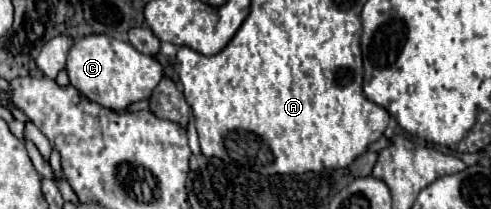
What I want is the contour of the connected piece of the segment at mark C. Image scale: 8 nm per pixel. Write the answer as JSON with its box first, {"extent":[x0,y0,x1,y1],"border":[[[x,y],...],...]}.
{"extent":[67,34,163,110],"border":[[[89,34],[75,40],[73,48],[69,50],[67,74],[71,86],[85,98],[101,104],[103,108],[123,110],[131,102],[147,100],[151,96],[153,88],[163,78],[163,66],[157,62],[157,58],[137,52],[129,42],[105,34]]]}

